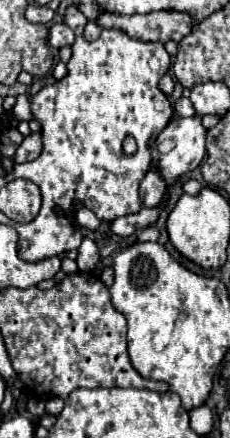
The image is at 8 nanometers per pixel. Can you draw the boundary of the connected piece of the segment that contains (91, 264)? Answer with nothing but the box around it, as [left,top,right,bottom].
[77,237,99,273]

